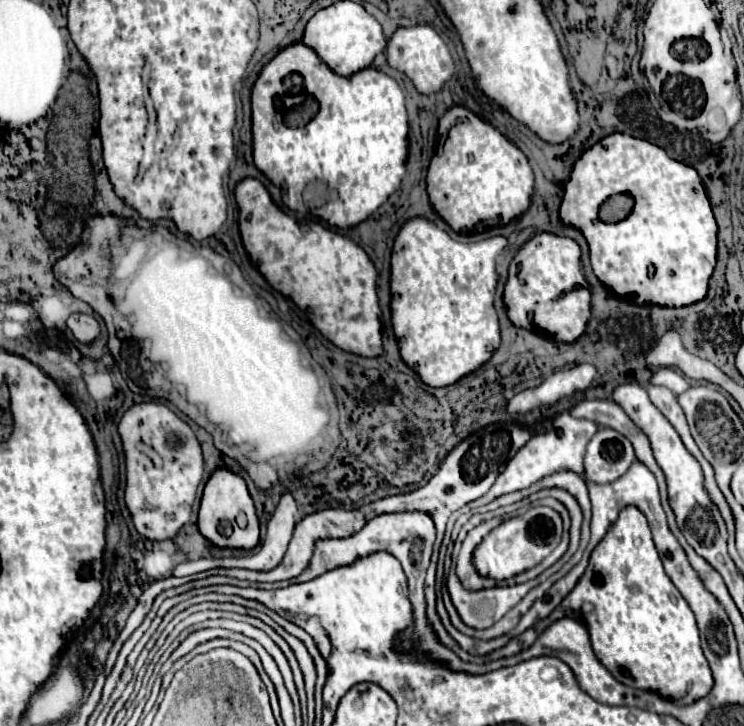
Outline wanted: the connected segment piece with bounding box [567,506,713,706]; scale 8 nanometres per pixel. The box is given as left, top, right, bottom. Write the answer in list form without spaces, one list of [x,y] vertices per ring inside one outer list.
[[[635,506],[623,508],[617,522],[595,546],[585,574],[581,576],[573,592],[567,596],[567,604],[571,604],[573,608],[591,606],[585,614],[581,614],[581,618],[585,618],[585,626],[591,634],[593,652],[597,660],[625,686],[657,692],[665,698],[671,698],[679,706],[693,704],[695,700],[707,696],[713,688],[711,670],[701,652],[695,616],[685,598],[665,574],[657,548],[651,540],[647,518]]]

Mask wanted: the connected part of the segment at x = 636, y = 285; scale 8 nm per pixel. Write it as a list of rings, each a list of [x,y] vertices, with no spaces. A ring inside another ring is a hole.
[[[615,132],[615,134],[609,134],[605,136],[601,142],[597,142],[595,146],[591,146],[589,150],[585,150],[581,154],[581,158],[575,162],[573,166],[573,172],[571,172],[571,178],[565,186],[565,198],[561,202],[561,220],[565,224],[571,224],[573,228],[581,230],[583,236],[587,238],[589,242],[589,248],[591,248],[591,266],[593,266],[593,272],[595,276],[607,286],[611,288],[615,294],[619,296],[633,296],[637,294],[637,302],[639,304],[657,304],[657,306],[689,306],[689,304],[695,304],[699,300],[703,300],[707,296],[707,284],[709,284],[709,278],[713,274],[713,268],[715,268],[715,262],[717,262],[717,222],[713,218],[713,212],[711,212],[711,204],[709,204],[709,198],[707,198],[707,192],[703,188],[703,182],[699,178],[699,174],[687,166],[687,164],[681,164],[677,160],[671,160],[665,150],[661,150],[659,146],[647,142],[647,140],[641,140],[641,138],[633,138],[629,134],[621,134],[621,132]],[[621,192],[627,192],[635,198],[635,208],[633,212],[617,222],[617,224],[605,224],[599,220],[599,206],[603,204],[603,200],[607,200],[609,196],[613,194],[621,194]]]

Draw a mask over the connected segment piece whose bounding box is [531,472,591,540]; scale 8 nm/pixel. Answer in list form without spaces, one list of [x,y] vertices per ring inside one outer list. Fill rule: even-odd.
[[[555,472],[551,476],[545,476],[543,480],[535,482],[531,488],[541,490],[541,488],[547,488],[547,486],[561,486],[565,488],[567,492],[571,492],[579,506],[583,508],[583,528],[581,528],[581,540],[589,540],[591,532],[589,532],[589,522],[591,522],[591,504],[589,504],[589,496],[587,496],[587,482],[581,474],[575,474],[575,472]]]

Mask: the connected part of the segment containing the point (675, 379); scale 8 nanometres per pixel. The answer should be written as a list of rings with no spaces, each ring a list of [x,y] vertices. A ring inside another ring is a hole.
[[[661,368],[661,370],[657,370],[657,372],[653,374],[653,378],[651,378],[651,384],[665,386],[665,388],[669,388],[669,390],[675,392],[675,394],[681,394],[681,392],[685,392],[685,390],[689,388],[687,380],[685,380],[679,372],[675,372],[675,370],[671,370],[671,368]]]

